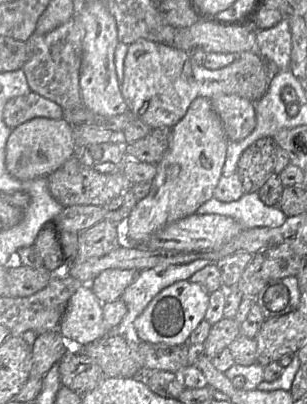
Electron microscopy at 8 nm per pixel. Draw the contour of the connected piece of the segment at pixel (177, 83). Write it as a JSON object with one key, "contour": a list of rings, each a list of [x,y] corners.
{"contour":[[[138,39],[128,46],[120,90],[128,110],[151,129],[172,128],[183,118],[195,98],[236,94],[255,102],[266,93],[270,79],[271,67],[258,52],[240,52],[231,64],[211,70],[193,62],[188,51],[170,44]]]}

